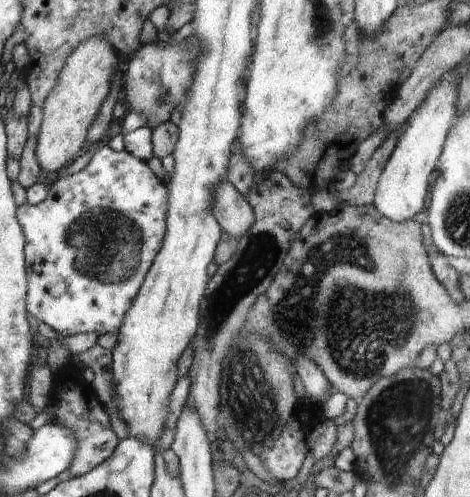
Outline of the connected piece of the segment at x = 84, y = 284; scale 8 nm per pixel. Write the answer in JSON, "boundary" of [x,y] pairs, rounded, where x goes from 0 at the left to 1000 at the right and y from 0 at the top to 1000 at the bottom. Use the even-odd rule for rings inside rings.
{"boundary":[[[230,292],[213,298],[200,298],[191,326],[162,344],[149,354],[136,354],[102,382],[102,398],[77,414],[51,408],[43,421],[34,423],[38,431],[38,451],[47,459],[51,475],[55,475],[55,551],[60,551],[60,628],[94,648],[98,656],[106,656],[115,668],[136,680],[170,672],[174,668],[209,668],[213,672],[251,670],[264,652],[266,632],[281,616],[285,598],[294,592],[298,575],[315,541],[323,535],[336,503],[345,499],[349,475],[353,475],[353,435],[357,435],[357,378],[355,372],[336,358],[328,346],[315,336],[315,328],[294,322],[277,304],[268,300],[243,304]]]}

